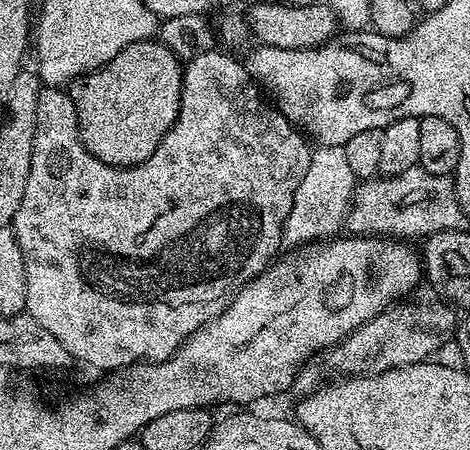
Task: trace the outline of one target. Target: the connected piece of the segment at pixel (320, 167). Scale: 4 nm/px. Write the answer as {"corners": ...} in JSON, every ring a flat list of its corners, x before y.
{"corners":[[318,147,311,154,308,173,304,173,300,189,296,189,294,208,282,226,283,240,287,244,309,245,337,236,343,230,355,190,356,180,348,165,348,157,344,157,344,147]]}

